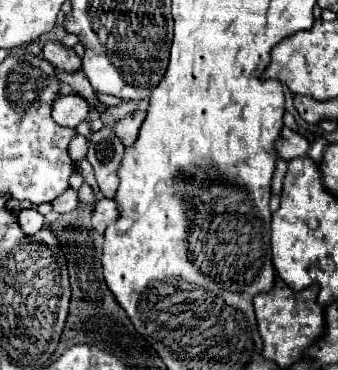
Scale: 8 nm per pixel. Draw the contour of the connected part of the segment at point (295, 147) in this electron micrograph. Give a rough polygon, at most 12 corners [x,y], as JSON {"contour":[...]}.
{"contour":[[282,127],[278,157],[304,157],[310,143],[296,131]]}

